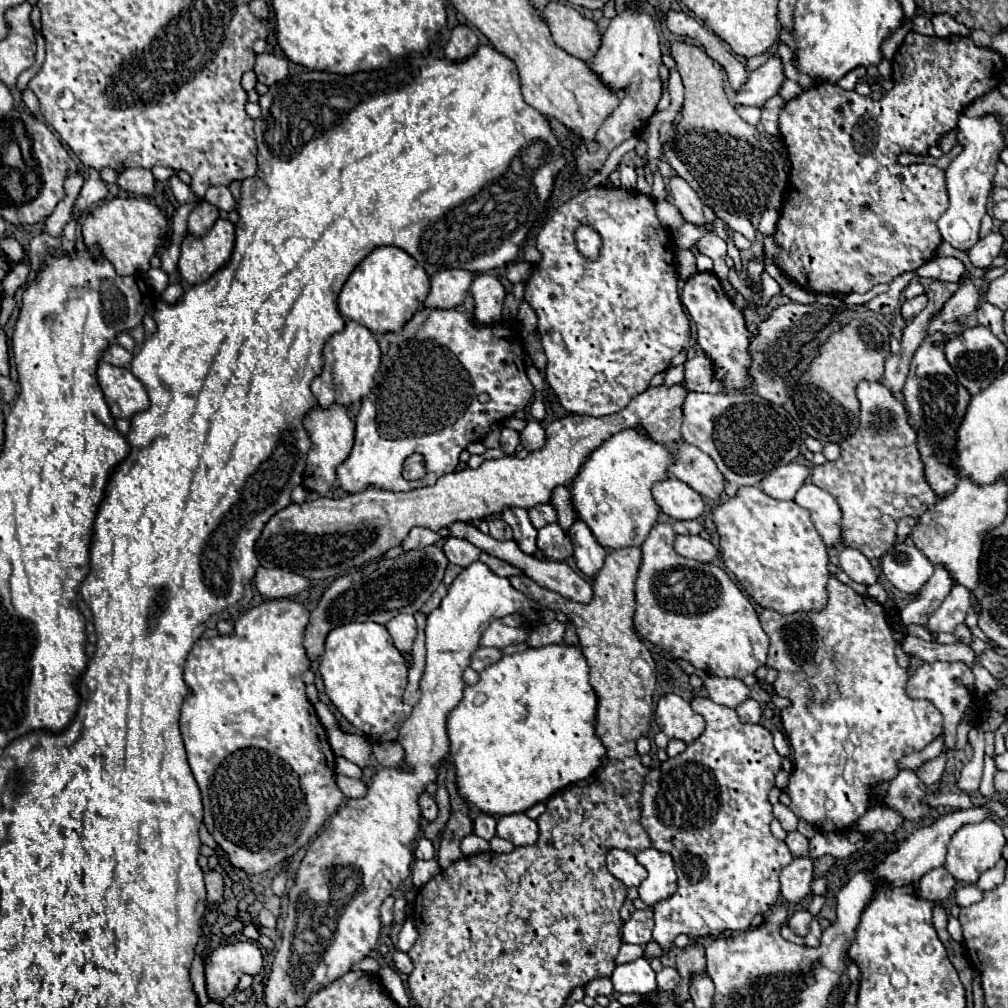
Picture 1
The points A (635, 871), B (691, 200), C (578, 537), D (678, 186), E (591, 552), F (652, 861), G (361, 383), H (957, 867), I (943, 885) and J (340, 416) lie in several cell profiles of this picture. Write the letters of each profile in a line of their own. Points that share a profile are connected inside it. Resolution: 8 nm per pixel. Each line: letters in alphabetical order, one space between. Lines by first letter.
A
B D
C E
F
G
H
I
J

